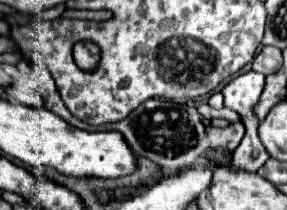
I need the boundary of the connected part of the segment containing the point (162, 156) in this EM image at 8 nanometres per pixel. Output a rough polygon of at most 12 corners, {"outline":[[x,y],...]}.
{"outline":[[151,98],[117,130],[137,156],[177,172],[207,148],[229,152],[241,121],[211,126],[195,106]]}

